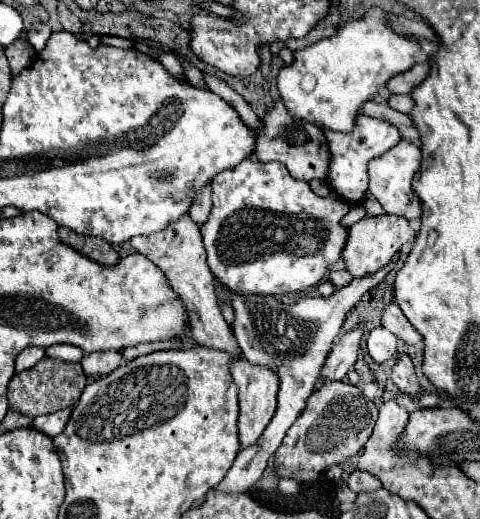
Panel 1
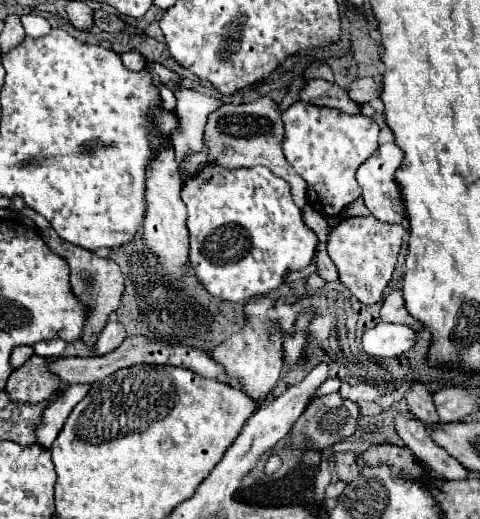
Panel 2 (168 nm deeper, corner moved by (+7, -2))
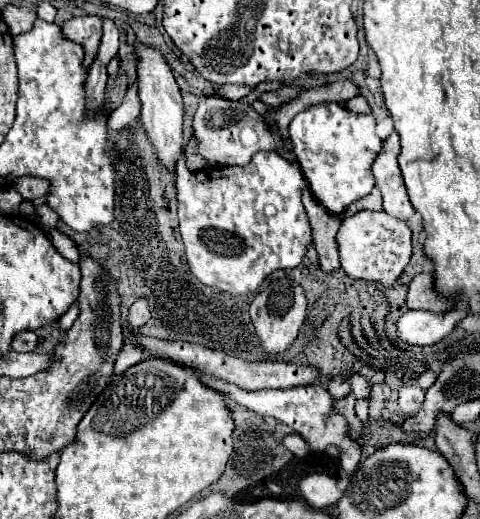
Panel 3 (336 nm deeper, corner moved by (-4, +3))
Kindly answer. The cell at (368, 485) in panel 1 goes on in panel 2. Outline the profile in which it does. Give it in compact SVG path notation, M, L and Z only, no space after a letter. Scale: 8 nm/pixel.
M339 453L335 459L335 473L343 483L351 483L359 475L355 453Z

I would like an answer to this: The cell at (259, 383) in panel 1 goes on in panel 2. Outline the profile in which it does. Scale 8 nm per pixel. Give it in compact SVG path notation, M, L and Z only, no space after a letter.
M267 297L251 299L245 305L247 325L237 335L231 335L225 339L219 347L207 351L213 361L217 361L227 377L229 385L239 387L243 393L247 393L255 403L263 403L267 395L275 389L279 375L283 371L283 359L281 359L281 329L275 319L269 319L269 311L273 309L273 301Z

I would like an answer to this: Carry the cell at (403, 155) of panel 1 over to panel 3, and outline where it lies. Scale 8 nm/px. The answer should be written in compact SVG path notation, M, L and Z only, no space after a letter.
M394 130L382 146L382 152L378 154L372 172L376 178L376 186L382 192L384 198L384 212L388 212L394 218L408 220L414 214L414 206L408 198L400 168L398 168L398 154L400 154L400 136Z

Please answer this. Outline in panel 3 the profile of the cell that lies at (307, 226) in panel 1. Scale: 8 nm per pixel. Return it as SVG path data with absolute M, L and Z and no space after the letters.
M274 152L254 154L246 166L222 166L198 172L190 172L184 158L180 158L176 162L180 234L186 246L188 268L196 280L232 296L242 296L256 292L270 272L296 268L312 242L312 228L308 226L306 210L300 202L304 186L306 182L300 166L286 162Z

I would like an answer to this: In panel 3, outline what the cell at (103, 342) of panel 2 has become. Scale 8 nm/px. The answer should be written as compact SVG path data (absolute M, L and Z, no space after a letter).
M138 298L132 306L130 306L130 314L128 314L128 326L130 328L140 328L150 320L150 306L146 298Z

